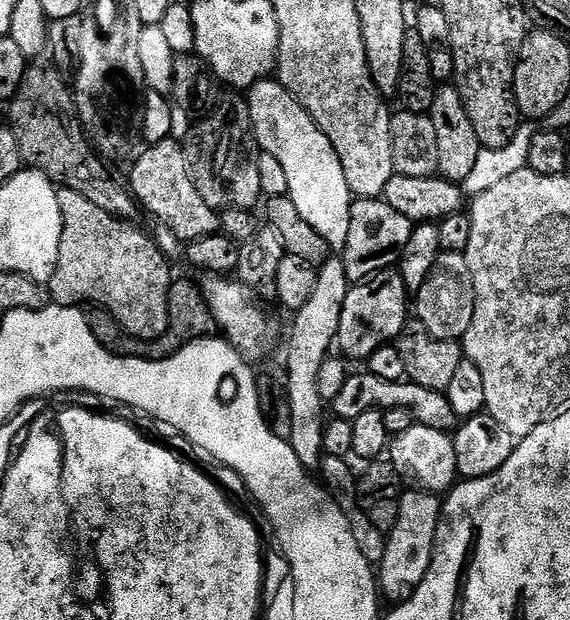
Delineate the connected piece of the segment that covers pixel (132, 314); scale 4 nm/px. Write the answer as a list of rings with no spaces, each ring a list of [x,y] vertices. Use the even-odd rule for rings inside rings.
[[[68,187],[62,188],[59,191],[59,200],[63,206],[63,228],[61,229],[61,245],[59,246],[59,256],[57,257],[57,269],[53,273],[51,282],[51,301],[56,307],[78,307],[82,308],[83,303],[91,303],[96,308],[108,311],[114,317],[116,324],[120,328],[123,327],[135,339],[151,339],[150,341],[158,341],[163,338],[167,332],[167,326],[171,324],[169,317],[169,293],[171,292],[171,284],[173,282],[173,274],[171,275],[171,267],[168,256],[164,255],[163,250],[159,248],[159,244],[155,242],[150,234],[146,235],[143,231],[138,231],[135,228],[134,222],[118,219],[115,215],[110,215],[101,209],[101,205],[93,205],[93,201],[89,201],[89,197],[83,197],[81,193],[77,193]]]

